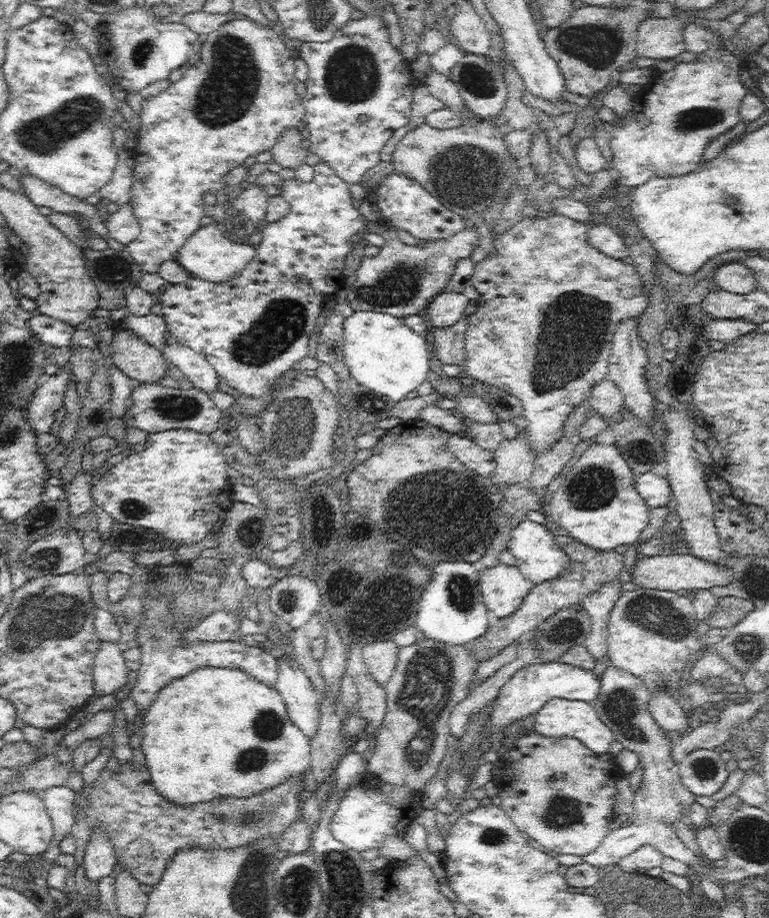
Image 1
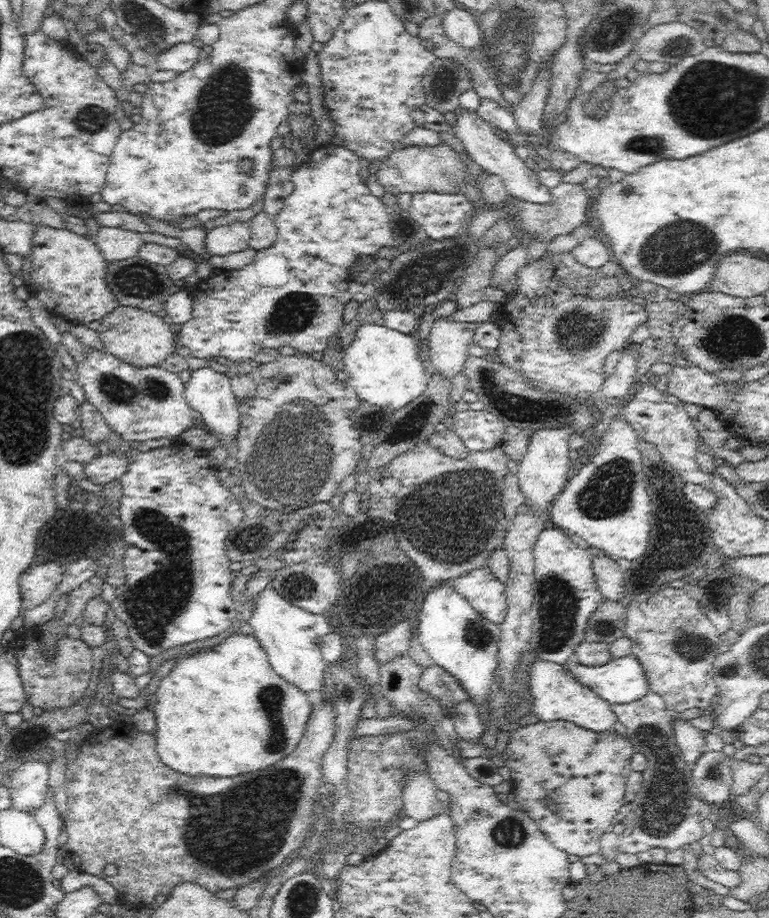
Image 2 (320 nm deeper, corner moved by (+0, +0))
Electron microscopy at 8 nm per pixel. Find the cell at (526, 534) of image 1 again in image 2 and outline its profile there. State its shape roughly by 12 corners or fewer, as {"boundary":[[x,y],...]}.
{"boundary":[[549,524],[528,650],[564,665],[605,601],[593,555]]}

